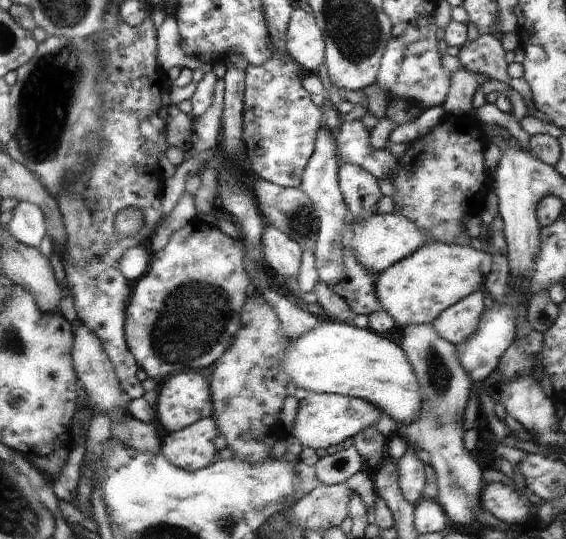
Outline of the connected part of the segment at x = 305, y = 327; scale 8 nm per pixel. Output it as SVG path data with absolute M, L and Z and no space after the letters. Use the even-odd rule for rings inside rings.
M270 287L264 289L261 295L275 313L289 341L302 337L321 322L322 317L313 316L309 311L302 311L297 304L291 303L289 299L279 295Z

